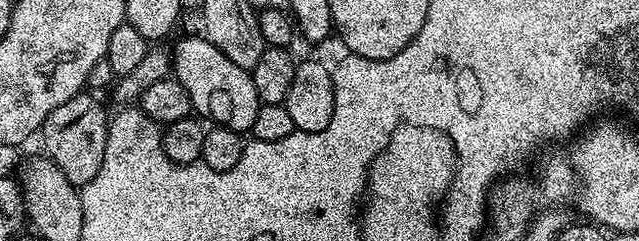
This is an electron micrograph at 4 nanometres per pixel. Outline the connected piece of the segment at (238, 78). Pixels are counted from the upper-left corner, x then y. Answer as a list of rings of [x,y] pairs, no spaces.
[[[200,34],[189,35],[171,47],[172,78],[187,89],[193,111],[202,120],[218,127],[226,127],[242,133],[252,132],[255,125],[255,113],[259,113],[262,101],[255,93],[255,81],[246,68],[235,65],[211,41]]]

